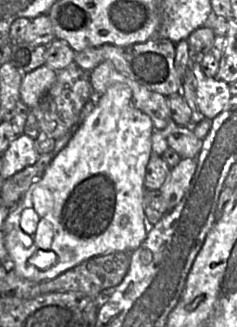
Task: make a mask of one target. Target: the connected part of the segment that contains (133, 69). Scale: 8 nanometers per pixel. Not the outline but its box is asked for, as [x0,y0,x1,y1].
[74,37,181,97]

